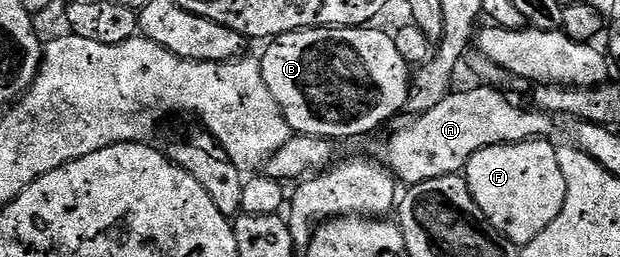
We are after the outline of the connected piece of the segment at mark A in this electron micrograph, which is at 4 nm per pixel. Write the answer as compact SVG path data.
M479 87L483 89L463 89L448 93L437 107L429 111L412 116L412 121L407 121L387 142L383 145L381 160L404 186L410 187L417 183L425 183L429 179L441 179L442 177L454 177L466 170L469 159L477 155L477 151L488 149L494 145L522 145L540 139L547 139L554 131L555 125L552 114L542 113L540 109L528 107L522 109L514 105L503 94L504 90L499 87Z

